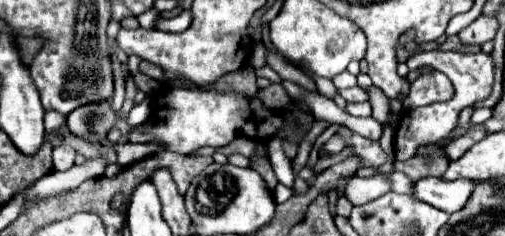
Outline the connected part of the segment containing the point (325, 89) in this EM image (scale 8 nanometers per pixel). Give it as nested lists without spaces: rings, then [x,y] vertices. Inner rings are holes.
[[[305,71],[307,75],[309,75],[318,86],[320,93],[330,99],[334,99],[335,96],[339,93],[337,88],[332,84],[332,81],[323,77],[318,77],[315,74]]]

